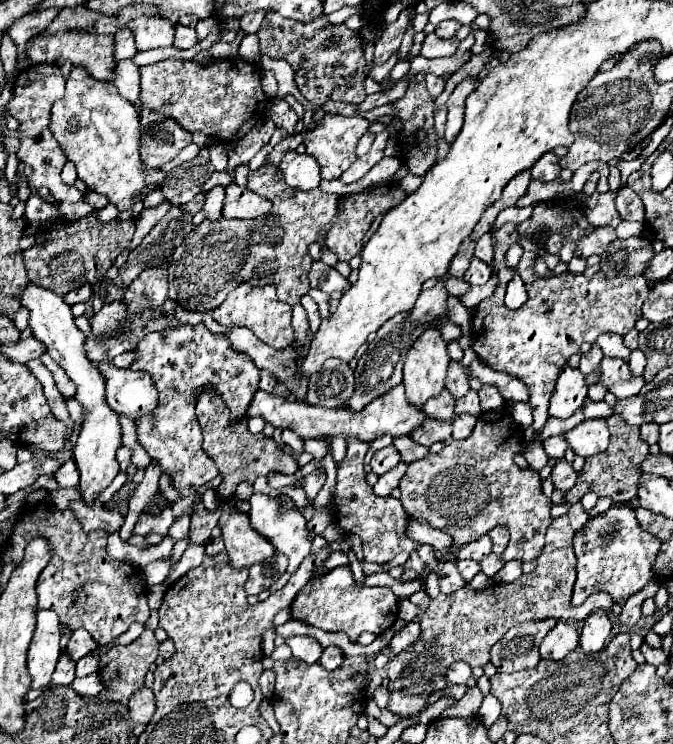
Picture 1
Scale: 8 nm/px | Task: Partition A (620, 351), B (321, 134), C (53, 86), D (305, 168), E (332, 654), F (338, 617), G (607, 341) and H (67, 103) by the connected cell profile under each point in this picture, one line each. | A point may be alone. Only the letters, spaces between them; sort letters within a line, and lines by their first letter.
A G
B
C
D
E
F
H

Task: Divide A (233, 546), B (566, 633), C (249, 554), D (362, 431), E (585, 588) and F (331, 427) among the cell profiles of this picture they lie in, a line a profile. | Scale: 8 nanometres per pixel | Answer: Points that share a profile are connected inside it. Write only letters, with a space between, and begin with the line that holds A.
A C
B
D F
E

